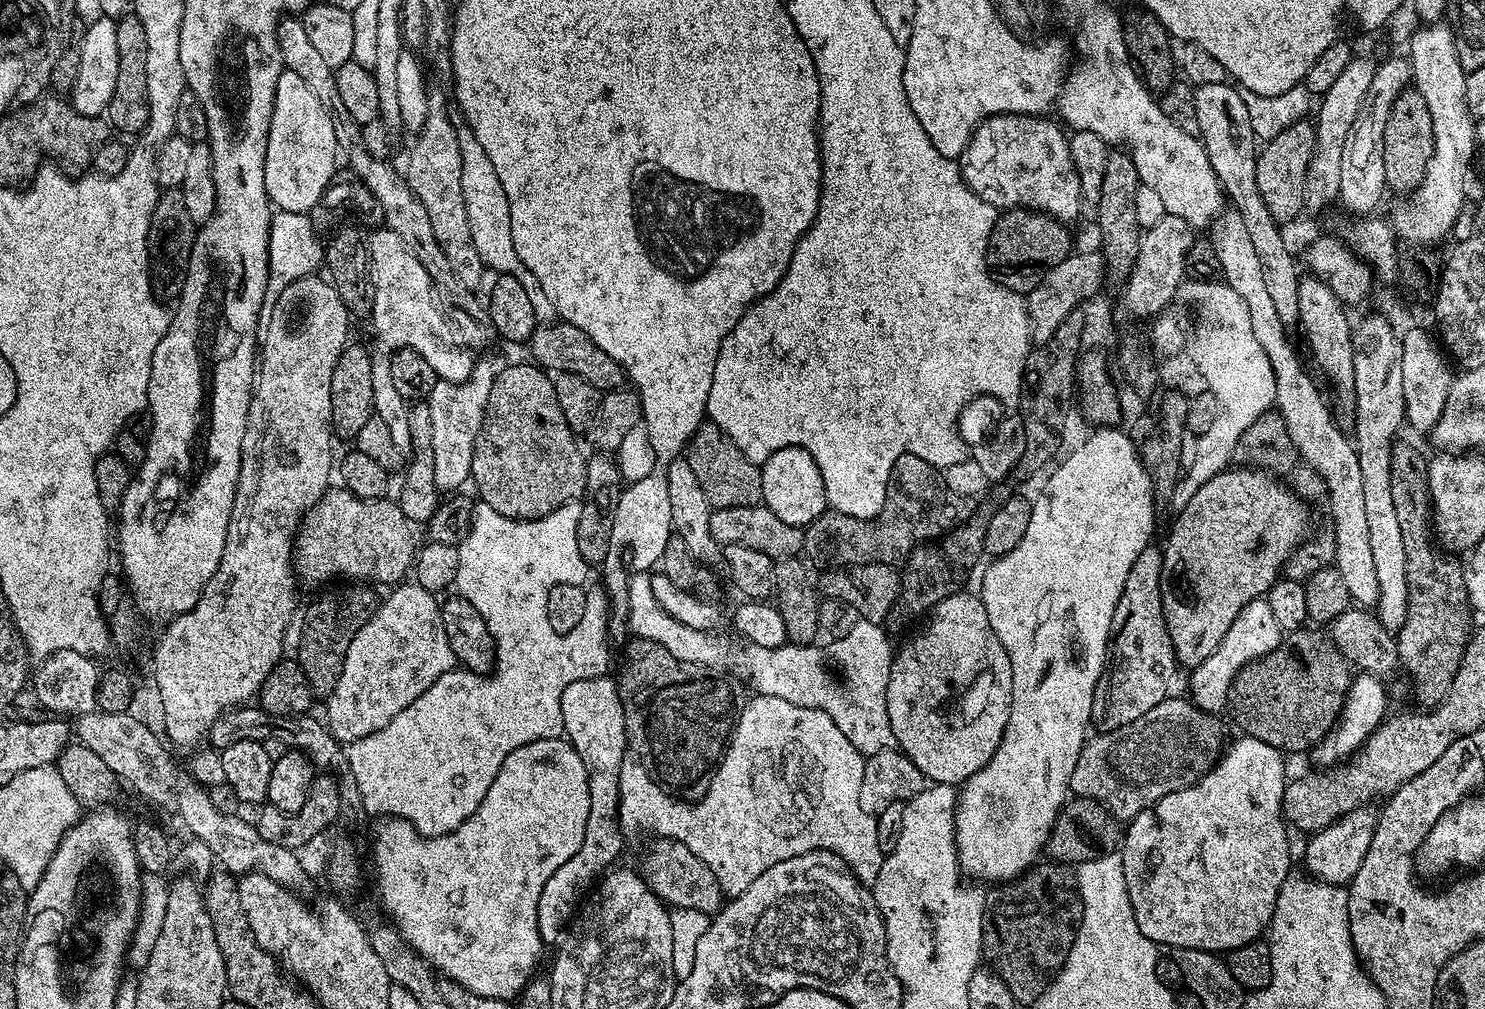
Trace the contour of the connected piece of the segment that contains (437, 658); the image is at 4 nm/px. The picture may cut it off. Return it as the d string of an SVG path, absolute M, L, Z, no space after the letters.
M415 582L401 583L389 592L366 626L354 634L338 686L326 697L326 727L344 746L382 730L394 714L406 710L439 676L458 664L442 626L441 601Z

